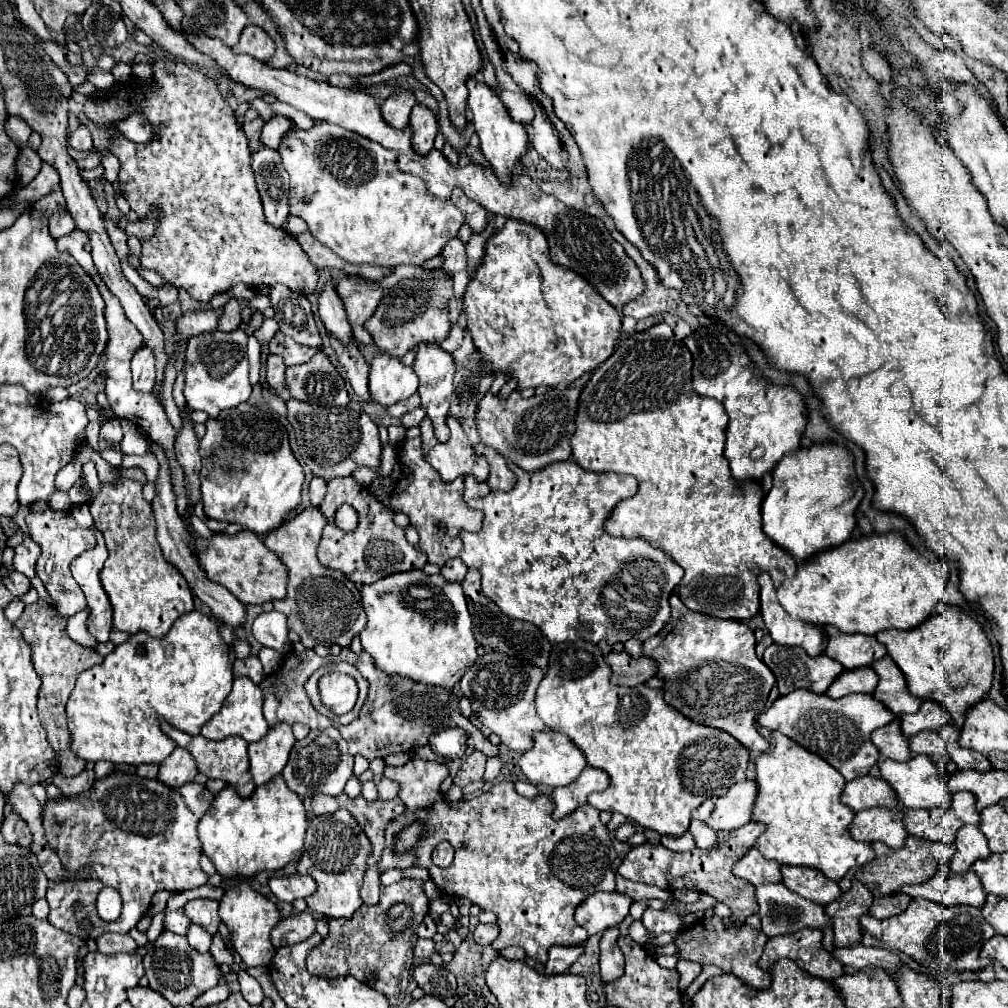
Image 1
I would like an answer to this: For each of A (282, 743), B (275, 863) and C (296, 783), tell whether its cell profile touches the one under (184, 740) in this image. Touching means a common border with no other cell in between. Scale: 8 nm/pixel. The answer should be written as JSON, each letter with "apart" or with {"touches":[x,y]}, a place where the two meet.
{"A":{"touches":[249,766]},"B":{"touches":[239,794]},"C":"apart"}

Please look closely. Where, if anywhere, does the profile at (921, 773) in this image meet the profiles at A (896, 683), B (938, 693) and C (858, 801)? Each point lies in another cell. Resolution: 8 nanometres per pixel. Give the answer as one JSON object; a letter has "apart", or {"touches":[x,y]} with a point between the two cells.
{"A":"apart","B":"apart","C":{"touches":[891,788]}}

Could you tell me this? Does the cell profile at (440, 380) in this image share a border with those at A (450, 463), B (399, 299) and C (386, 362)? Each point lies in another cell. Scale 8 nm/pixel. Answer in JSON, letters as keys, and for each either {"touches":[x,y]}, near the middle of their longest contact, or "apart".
{"A":{"touches":[434,432]},"B":{"touches":[426,342]},"C":{"touches":[417,377]}}

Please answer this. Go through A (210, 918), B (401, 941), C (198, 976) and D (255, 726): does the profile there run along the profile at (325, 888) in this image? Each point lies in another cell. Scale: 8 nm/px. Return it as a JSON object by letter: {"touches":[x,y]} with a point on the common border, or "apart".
{"A":"apart","B":{"touches":[346,918]},"C":"apart","D":"apart"}

